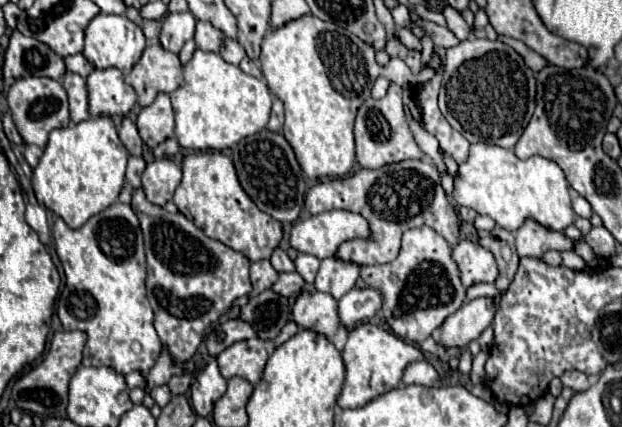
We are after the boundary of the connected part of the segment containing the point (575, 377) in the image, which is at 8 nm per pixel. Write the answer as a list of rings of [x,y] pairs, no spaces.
[[[569,370],[561,376],[561,382],[565,388],[571,388],[575,392],[581,392],[581,390],[587,390],[591,384],[589,384],[589,378],[587,374],[583,372],[577,372],[577,370]]]

